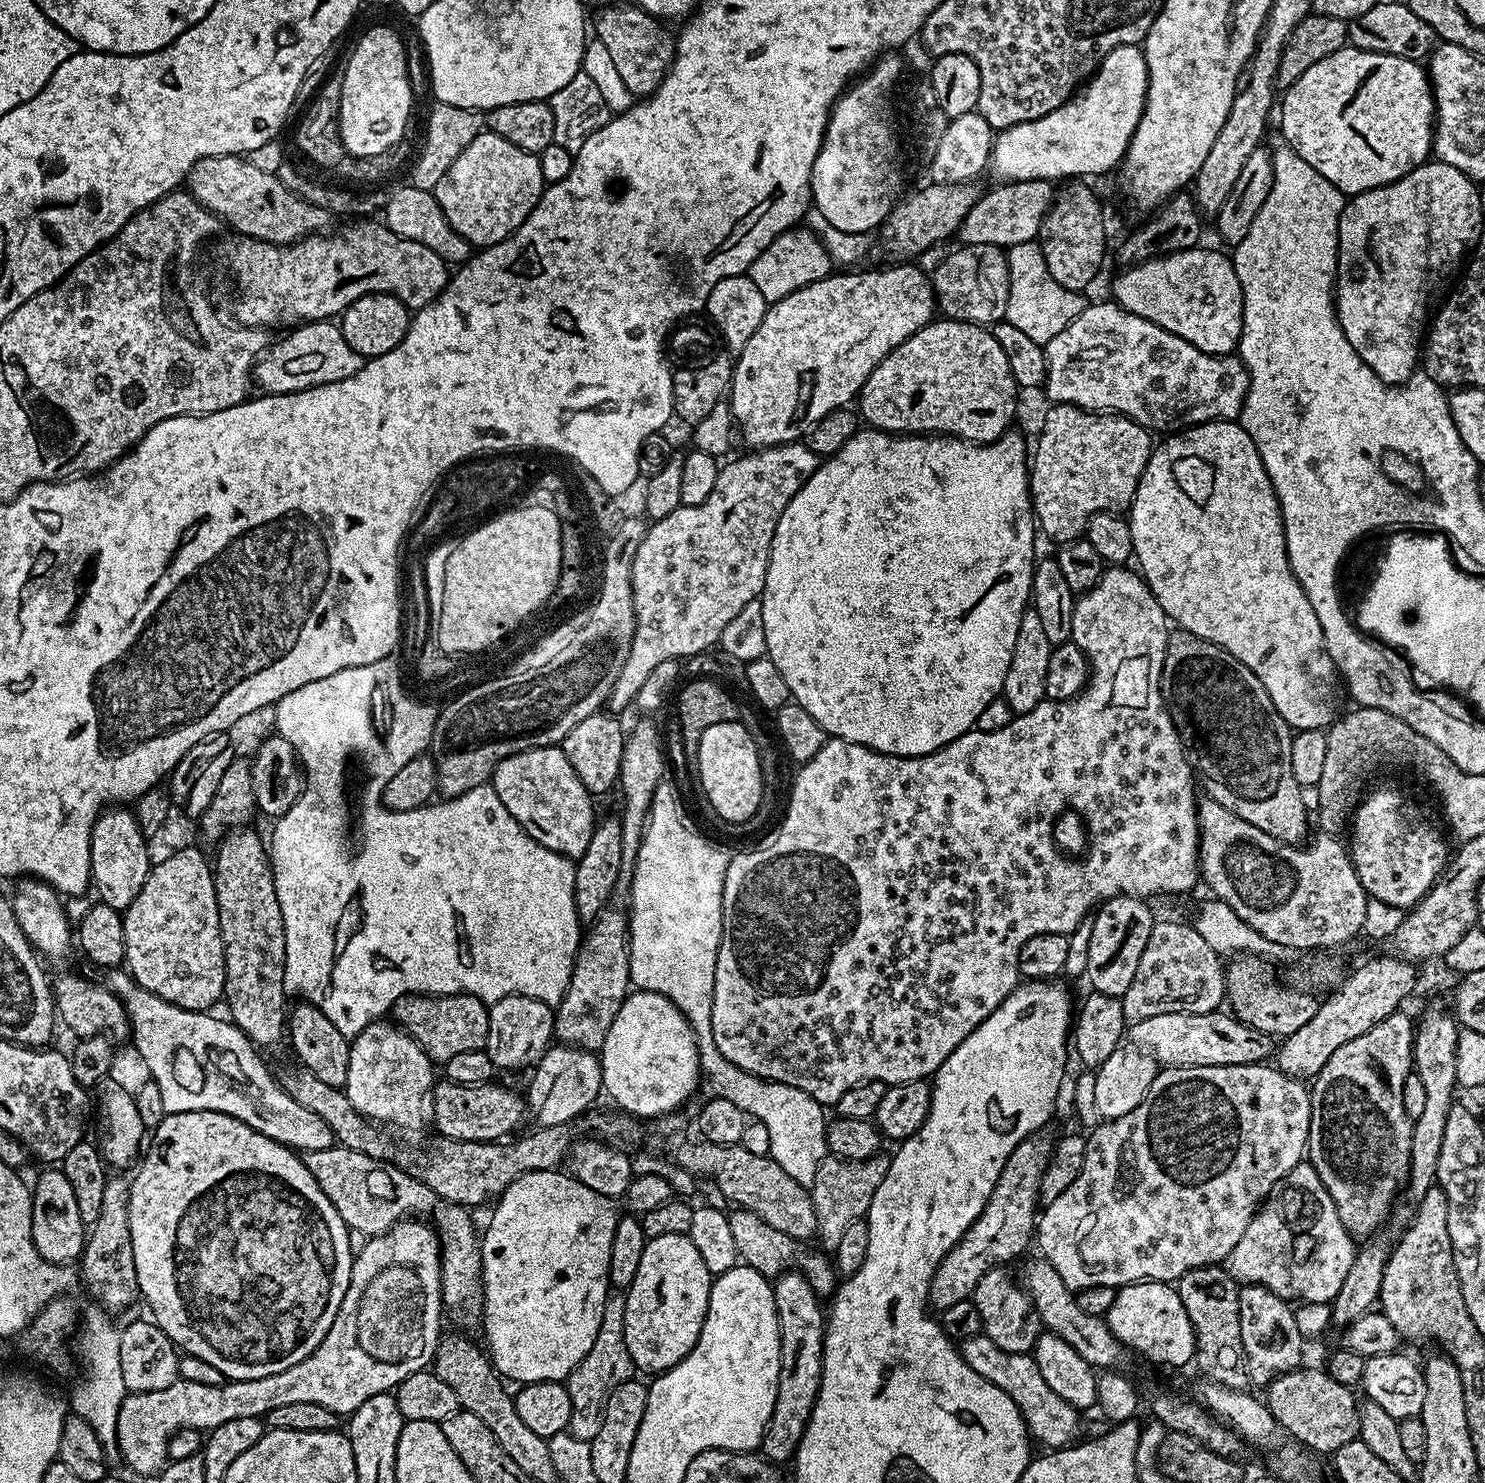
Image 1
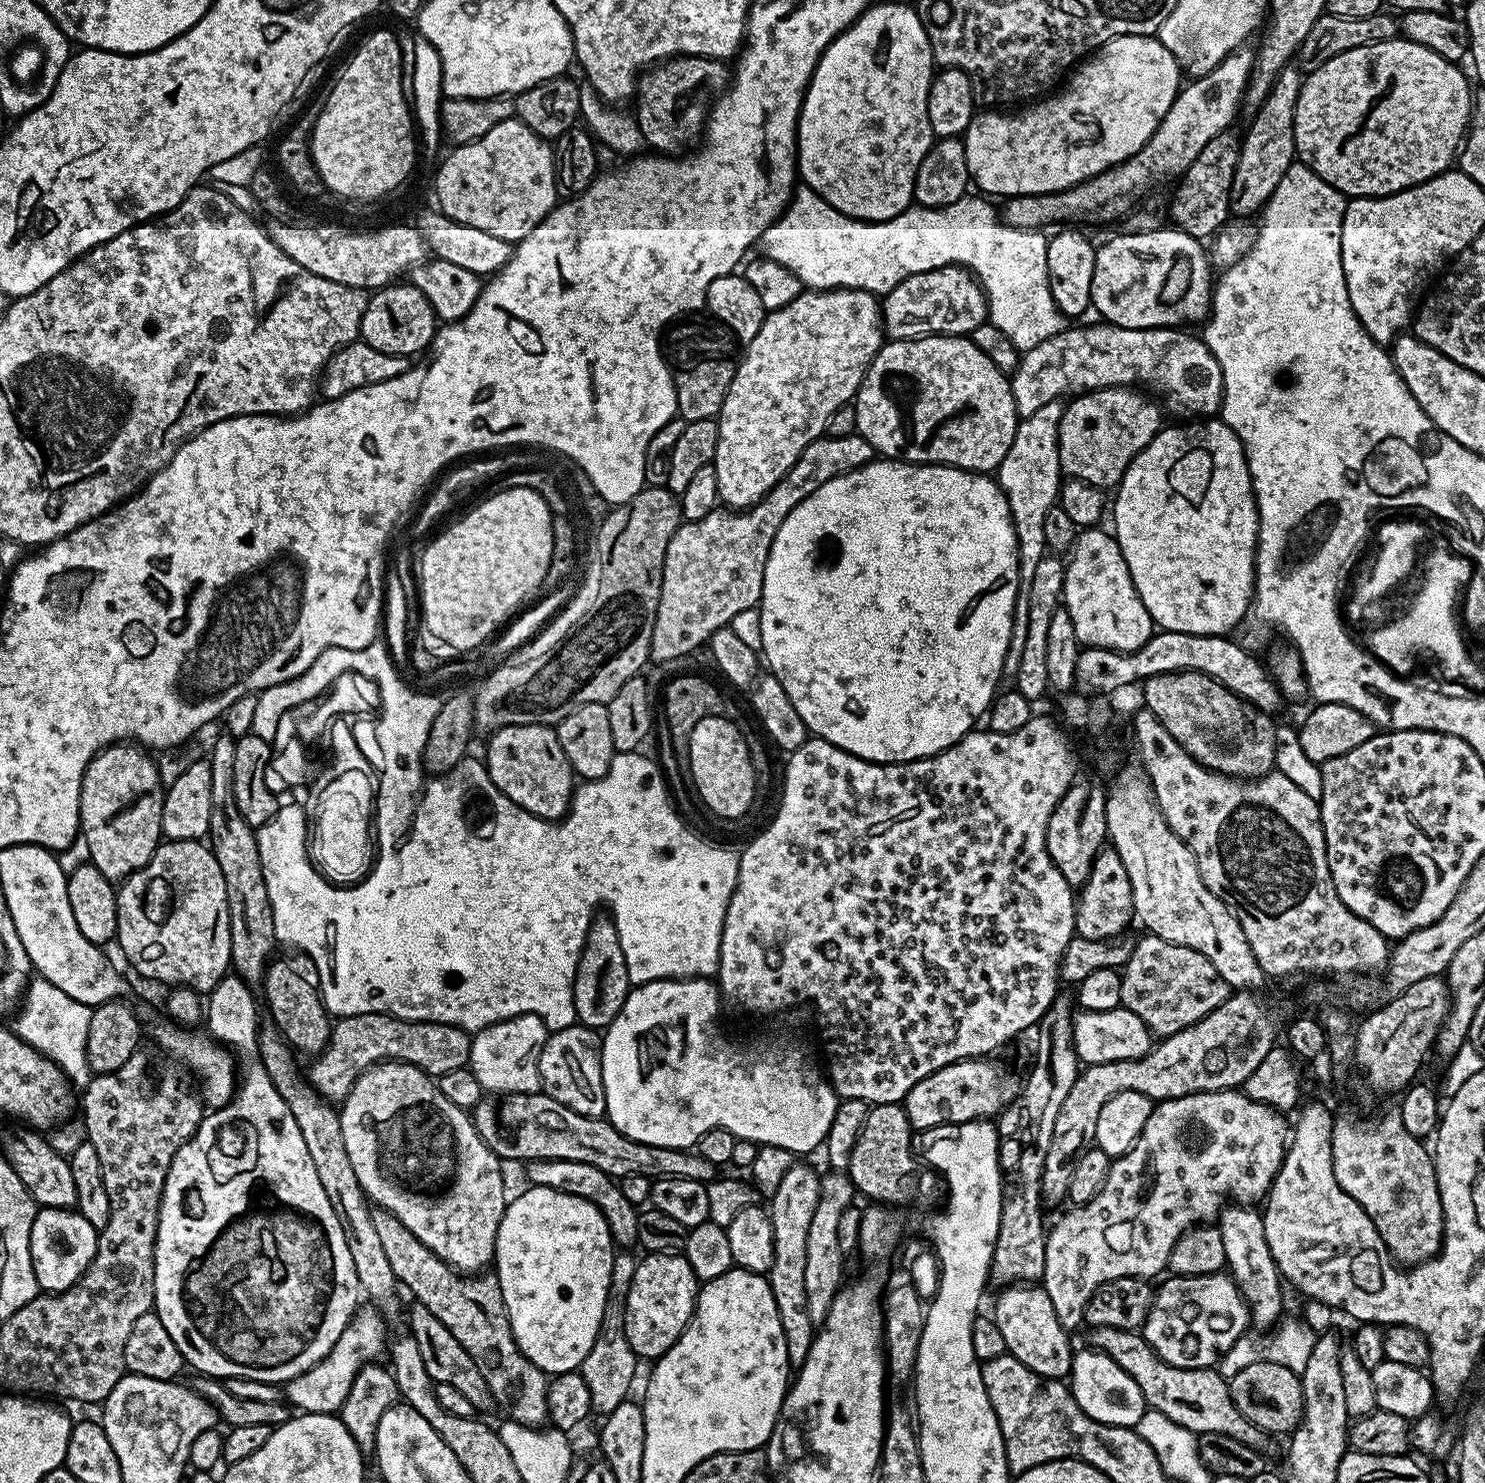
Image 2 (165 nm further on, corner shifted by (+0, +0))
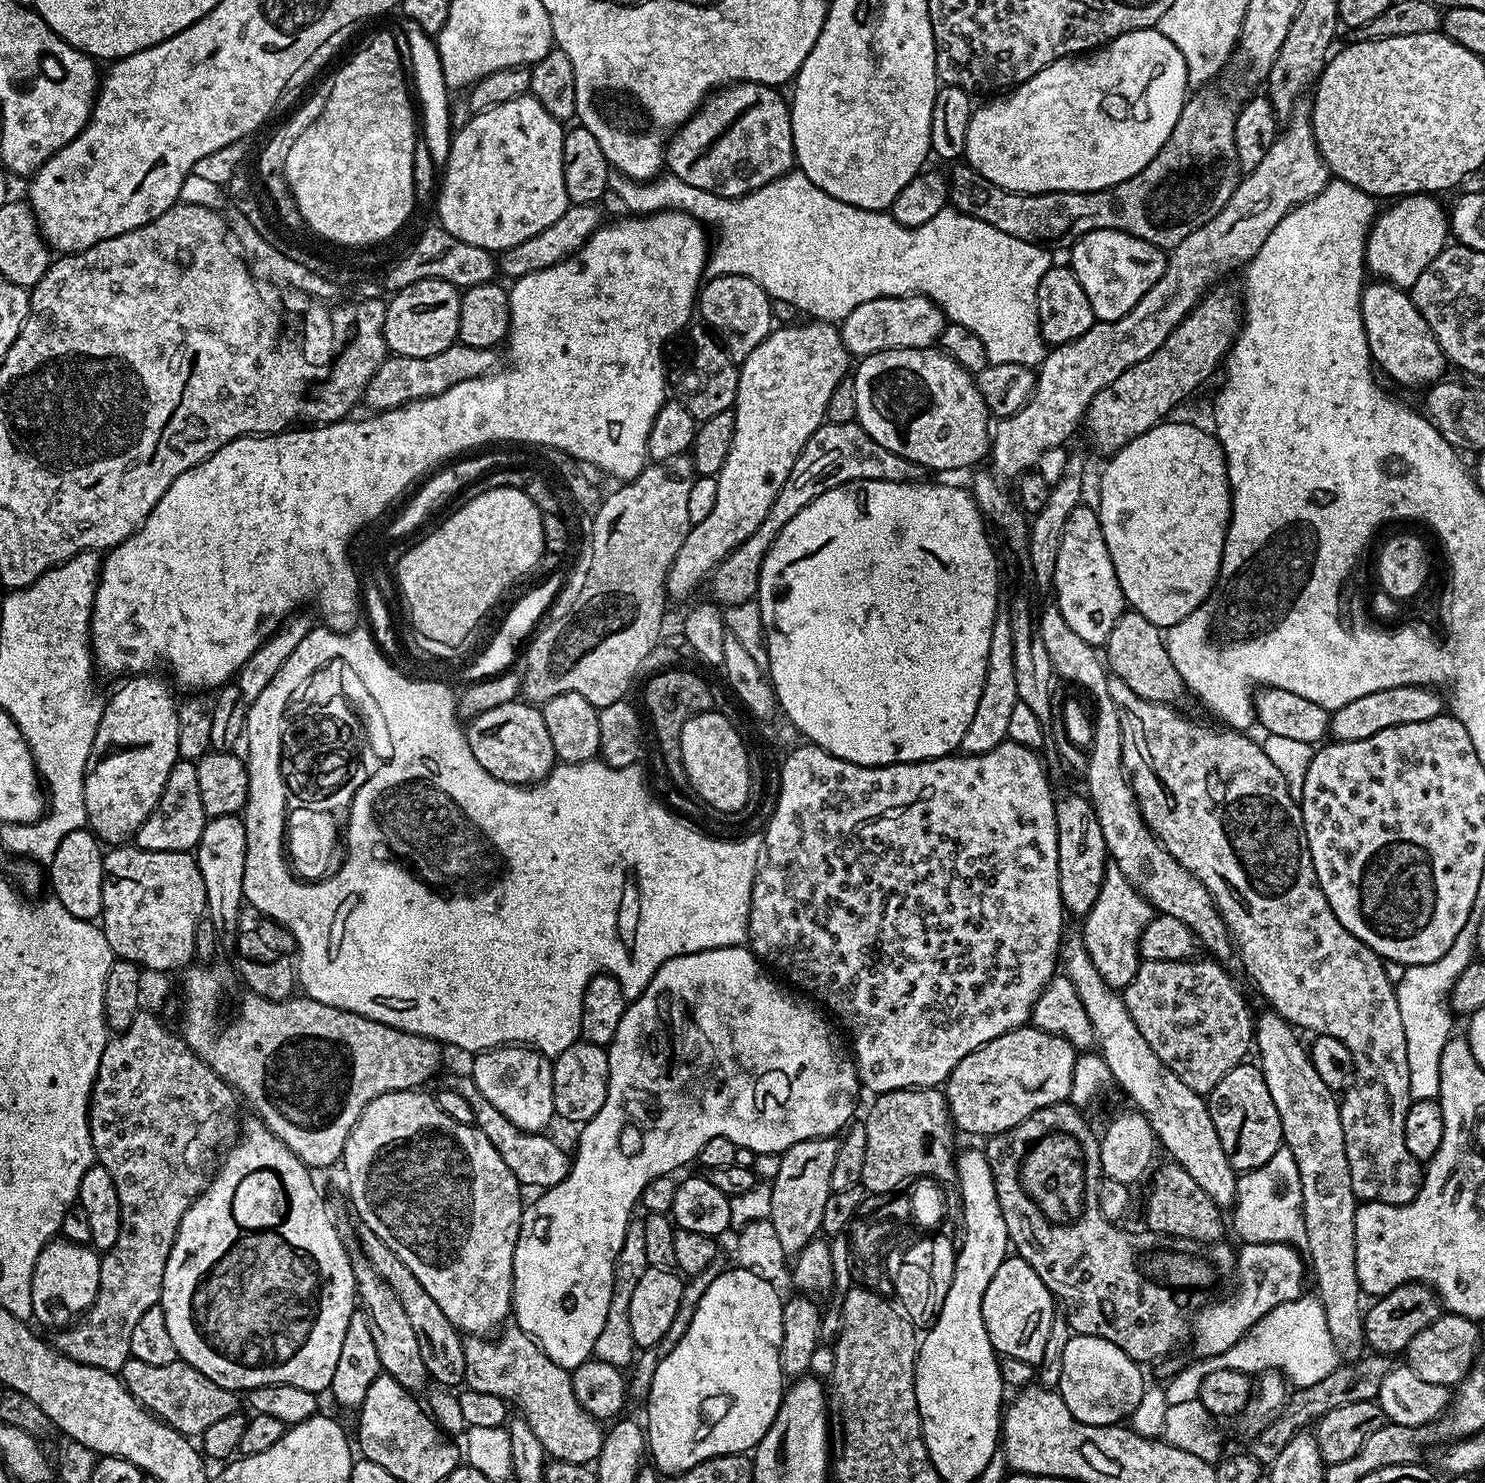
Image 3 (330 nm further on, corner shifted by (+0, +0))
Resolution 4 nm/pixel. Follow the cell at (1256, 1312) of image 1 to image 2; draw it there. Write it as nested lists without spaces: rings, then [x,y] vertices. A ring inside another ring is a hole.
[[[1232,1202],[1221,1208],[1218,1227],[1222,1234],[1222,1246],[1226,1249],[1227,1271],[1240,1287],[1244,1301],[1248,1304],[1251,1323],[1263,1330],[1271,1329],[1281,1319],[1284,1296],[1280,1293],[1282,1277],[1270,1254],[1270,1246],[1266,1246],[1263,1215],[1255,1207]]]

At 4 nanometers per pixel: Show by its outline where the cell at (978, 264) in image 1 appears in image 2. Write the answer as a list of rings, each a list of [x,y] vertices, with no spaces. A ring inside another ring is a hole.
[[[948,264],[936,270],[923,271],[903,279],[894,290],[885,293],[881,301],[881,320],[885,335],[891,340],[908,340],[923,336],[970,336],[978,326],[987,323],[988,300],[984,289],[975,282],[971,271],[957,264]]]

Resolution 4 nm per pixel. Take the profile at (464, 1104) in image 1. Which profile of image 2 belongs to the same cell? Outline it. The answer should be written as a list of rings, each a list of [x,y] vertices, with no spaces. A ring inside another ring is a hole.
[[[543,1090],[530,1094],[485,1095],[470,1112],[482,1142],[501,1161],[569,1160],[590,1162],[612,1179],[627,1176],[660,1178],[688,1178],[709,1183],[718,1176],[718,1166],[702,1158],[697,1152],[672,1147],[658,1147],[651,1142],[638,1142],[625,1131],[613,1126],[611,1120],[601,1117],[583,1117],[569,1106],[555,1101]]]

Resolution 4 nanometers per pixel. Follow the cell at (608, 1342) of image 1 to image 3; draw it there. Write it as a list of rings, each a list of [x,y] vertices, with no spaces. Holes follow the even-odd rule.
[[[633,1218],[626,1226],[626,1238],[622,1238],[622,1250],[618,1250],[618,1258],[614,1266],[614,1286],[610,1294],[610,1311],[606,1313],[606,1326],[602,1326],[602,1334],[598,1334],[598,1342],[594,1342],[592,1356],[602,1362],[610,1362],[610,1366],[624,1370],[633,1363],[638,1349],[634,1342],[634,1334],[630,1331],[630,1297],[638,1286],[642,1274],[646,1274],[646,1230],[643,1219]]]

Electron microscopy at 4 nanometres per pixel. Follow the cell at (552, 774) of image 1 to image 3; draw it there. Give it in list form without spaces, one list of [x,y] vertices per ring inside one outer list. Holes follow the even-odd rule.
[[[519,699],[506,702],[506,706],[494,706],[482,714],[471,717],[467,721],[466,731],[470,742],[470,750],[474,750],[474,758],[478,758],[482,770],[494,774],[494,778],[498,778],[507,784],[527,786],[537,783],[543,780],[557,763],[554,742],[550,742],[550,734],[546,730],[543,711],[539,707],[521,702]]]

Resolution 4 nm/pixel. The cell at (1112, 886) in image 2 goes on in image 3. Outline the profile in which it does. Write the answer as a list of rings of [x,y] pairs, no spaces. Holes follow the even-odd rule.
[[[1087,795],[1064,796],[1056,800],[1056,829],[1058,830],[1058,886],[1062,890],[1064,911],[1069,917],[1083,918],[1098,902],[1102,882],[1110,867],[1110,857],[1106,838],[1102,838],[1102,826],[1096,817],[1096,810]]]

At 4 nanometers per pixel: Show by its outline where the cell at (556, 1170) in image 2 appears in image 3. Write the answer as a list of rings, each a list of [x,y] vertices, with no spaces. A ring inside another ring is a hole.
[[[471,1075],[448,1076],[442,1081],[442,1084],[443,1087],[462,1094],[462,1098],[466,1098],[466,1102],[470,1102],[470,1106],[474,1109],[476,1127],[482,1130],[482,1134],[486,1134],[486,1138],[490,1138],[490,1146],[494,1146],[494,1150],[498,1150],[502,1162],[506,1162],[510,1174],[514,1174],[514,1178],[521,1186],[525,1189],[543,1190],[558,1186],[558,1182],[562,1182],[562,1178],[566,1178],[566,1174],[572,1169],[572,1156],[569,1149],[567,1152],[562,1145],[555,1144],[548,1134],[523,1132],[518,1126],[514,1126],[514,1122],[510,1122],[510,1118],[506,1118],[506,1114],[501,1114],[492,1103],[486,1102],[482,1090],[478,1090]]]

